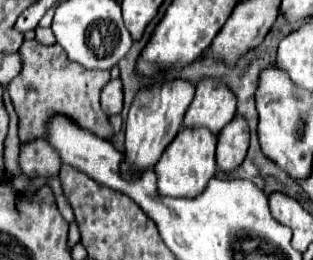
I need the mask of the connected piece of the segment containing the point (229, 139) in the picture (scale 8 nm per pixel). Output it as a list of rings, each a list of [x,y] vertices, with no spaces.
[[[234,116],[232,122],[224,126],[224,130],[218,134],[218,148],[216,148],[218,170],[222,172],[236,170],[246,158],[248,140],[250,132],[246,120],[242,116]]]

